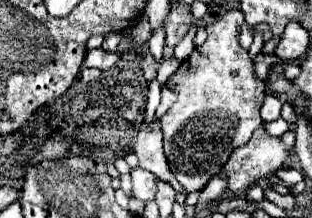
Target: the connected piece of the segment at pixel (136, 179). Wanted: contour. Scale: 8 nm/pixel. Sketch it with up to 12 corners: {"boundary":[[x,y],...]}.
{"boundary":[[132,169],[134,197],[150,201],[156,195],[156,177]]}

